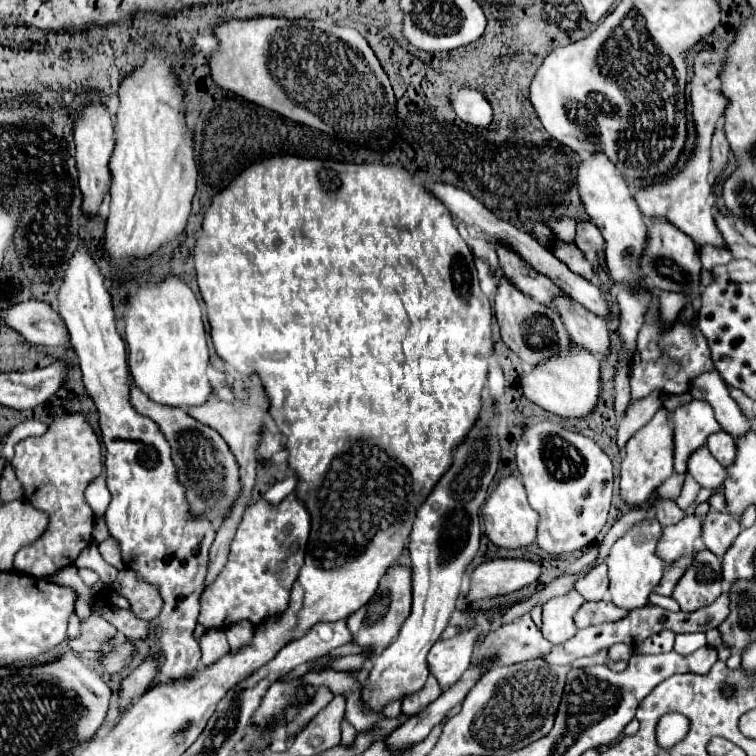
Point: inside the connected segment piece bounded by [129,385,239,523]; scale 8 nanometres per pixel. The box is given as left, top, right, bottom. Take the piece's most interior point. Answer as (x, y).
(206, 466)

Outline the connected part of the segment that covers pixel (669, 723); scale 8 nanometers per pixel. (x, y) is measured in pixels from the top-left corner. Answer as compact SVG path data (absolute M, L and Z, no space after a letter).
M667 713L659 719L655 735L657 735L657 745L663 749L671 749L675 747L679 741L685 739L685 735L689 733L689 719L681 713Z

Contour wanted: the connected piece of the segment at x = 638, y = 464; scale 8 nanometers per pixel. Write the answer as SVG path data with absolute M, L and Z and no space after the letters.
M659 409L655 417L645 427L641 427L625 445L619 495L629 507L641 507L649 495L673 475L673 431L665 413L667 409Z

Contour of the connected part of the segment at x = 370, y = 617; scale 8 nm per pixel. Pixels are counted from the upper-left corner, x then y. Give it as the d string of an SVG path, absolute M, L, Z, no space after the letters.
M395 565L387 571L387 575L381 579L377 593L373 595L373 599L361 607L359 611L355 611L353 615L349 615L347 619L347 627L353 635L353 643L357 643L359 647L365 649L367 655L377 655L381 653L385 647L389 647L389 643L397 637L401 625L405 623L405 619L409 617L412 605L412 572L407 567Z

